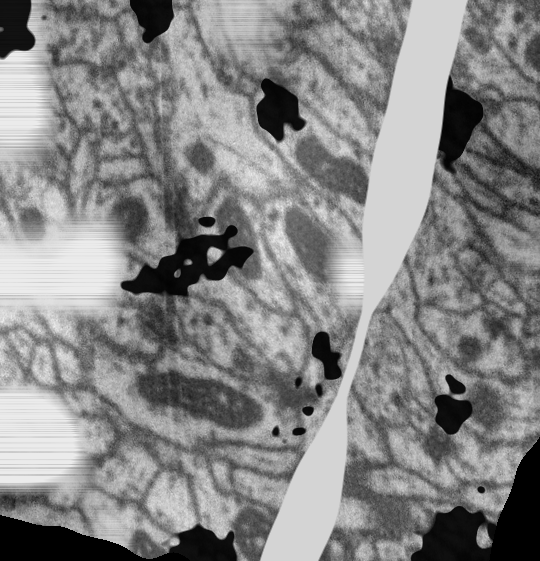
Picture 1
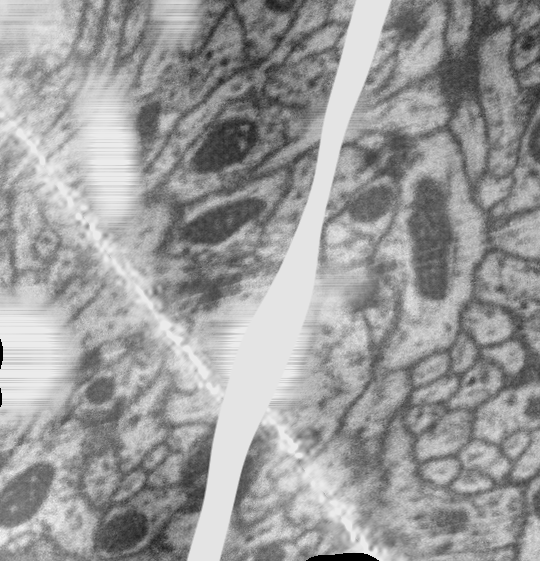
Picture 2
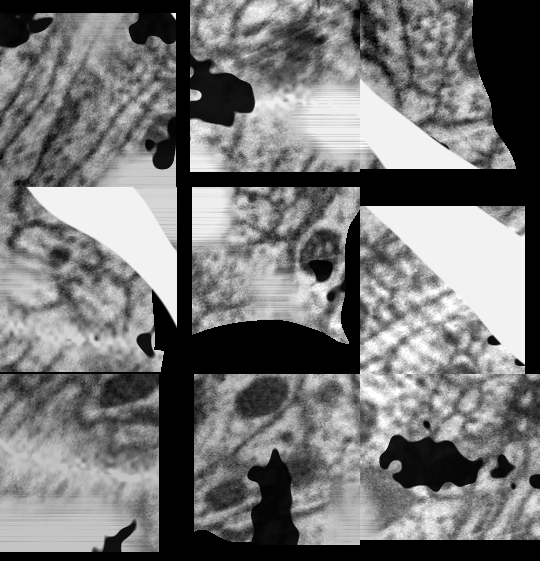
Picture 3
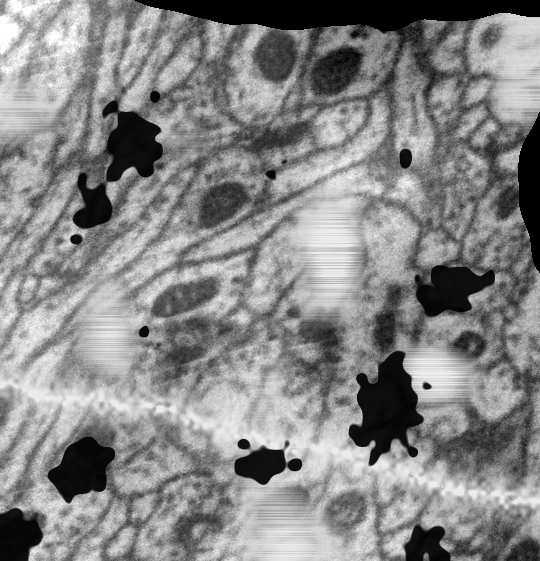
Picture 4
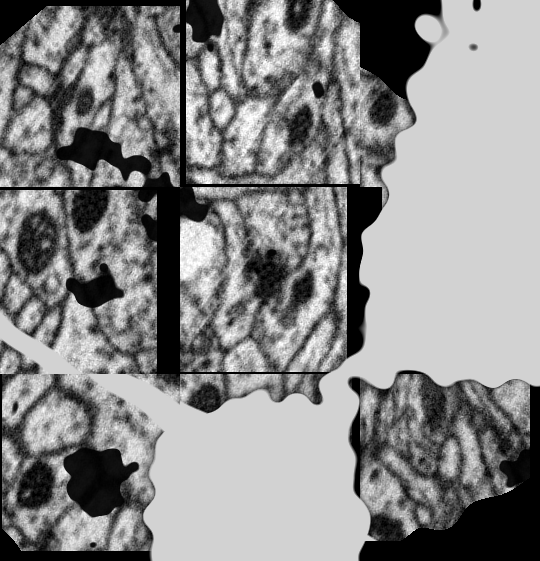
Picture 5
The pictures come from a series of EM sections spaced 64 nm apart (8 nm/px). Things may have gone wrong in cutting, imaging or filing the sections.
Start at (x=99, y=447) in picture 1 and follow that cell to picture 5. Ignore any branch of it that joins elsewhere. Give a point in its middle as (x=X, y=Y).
(x=53, y=422)

